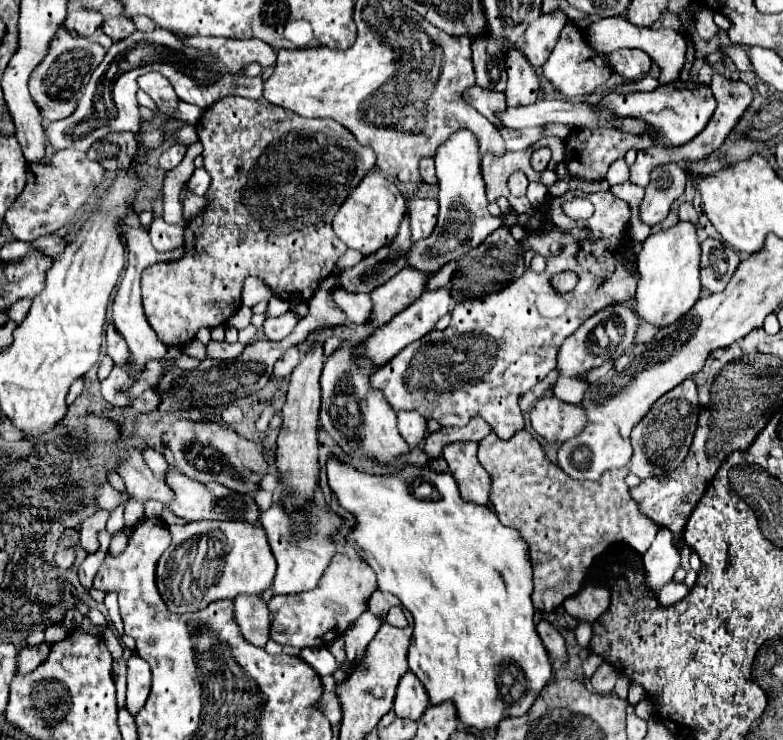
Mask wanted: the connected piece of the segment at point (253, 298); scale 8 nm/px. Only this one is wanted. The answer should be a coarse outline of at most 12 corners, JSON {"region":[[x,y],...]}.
{"region":[[256,276],[244,280],[242,304],[268,302],[272,290]]}

